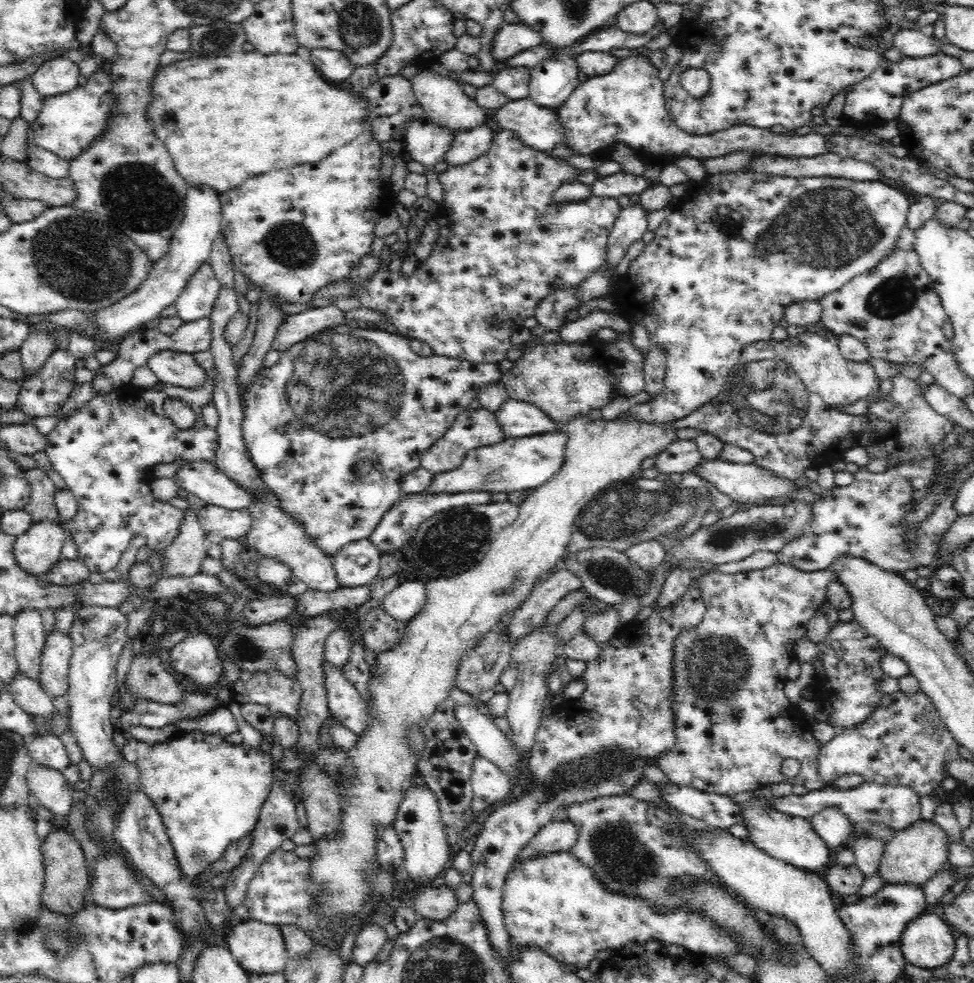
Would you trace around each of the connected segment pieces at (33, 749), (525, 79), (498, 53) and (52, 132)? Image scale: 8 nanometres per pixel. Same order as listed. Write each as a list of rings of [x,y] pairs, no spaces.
[[[26,735],[22,737],[24,748],[32,762],[58,769],[69,765],[66,749],[60,737],[46,735]]]
[[[503,67],[496,71],[492,85],[510,101],[529,98],[529,69],[526,67]]]
[[[505,23],[494,38],[492,55],[498,62],[505,62],[513,54],[540,44],[543,44],[542,36],[532,27],[522,23]]]
[[[100,62],[83,85],[78,83],[70,92],[43,100],[38,118],[28,126],[28,147],[51,152],[58,158],[72,163],[90,149],[113,128],[116,100],[113,98],[114,80],[108,65]]]

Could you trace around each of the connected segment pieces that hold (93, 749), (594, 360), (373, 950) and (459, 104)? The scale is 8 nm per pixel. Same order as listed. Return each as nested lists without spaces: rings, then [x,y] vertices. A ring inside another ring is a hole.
[[[83,606],[76,616],[70,636],[73,650],[66,701],[69,706],[71,733],[79,744],[83,758],[92,767],[100,769],[119,757],[112,740],[116,727],[110,723],[110,710],[111,694],[116,688],[116,664],[128,640],[127,625],[127,618],[120,614],[118,608]]]
[[[616,331],[616,338],[610,341],[598,339],[594,346],[579,342],[568,342],[564,339],[549,343],[538,343],[528,347],[512,366],[502,376],[501,384],[504,385],[510,399],[519,400],[536,406],[554,424],[568,424],[578,416],[588,416],[592,410],[600,410],[610,406],[618,398],[632,399],[636,394],[646,390],[644,362],[645,356],[636,345],[632,332],[621,333]]]
[[[375,924],[362,927],[354,935],[351,962],[363,967],[365,964],[374,961],[374,956],[386,941],[384,928]]]
[[[423,66],[421,70],[412,78],[409,78],[410,86],[414,97],[425,110],[426,116],[434,123],[448,128],[454,134],[462,132],[462,130],[470,130],[476,126],[485,125],[486,114],[482,112],[476,100],[472,101],[463,91],[460,82],[439,75],[436,71]]]

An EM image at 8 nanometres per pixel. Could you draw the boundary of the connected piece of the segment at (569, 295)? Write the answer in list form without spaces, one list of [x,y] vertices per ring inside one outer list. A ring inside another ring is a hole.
[[[577,285],[572,288],[556,288],[550,296],[546,296],[536,308],[534,316],[537,322],[544,325],[548,331],[559,331],[560,327],[568,322],[564,320],[566,311],[580,303],[574,298],[576,287]]]

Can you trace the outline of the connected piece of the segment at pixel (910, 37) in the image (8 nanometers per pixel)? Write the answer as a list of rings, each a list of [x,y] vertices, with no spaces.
[[[900,30],[894,38],[894,47],[908,58],[922,58],[942,53],[942,41],[935,36],[928,37],[920,30]]]

